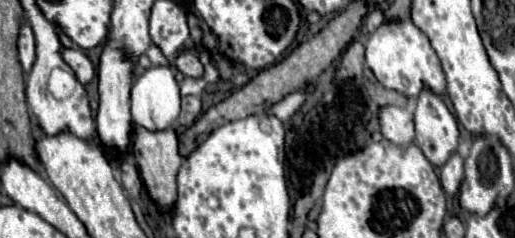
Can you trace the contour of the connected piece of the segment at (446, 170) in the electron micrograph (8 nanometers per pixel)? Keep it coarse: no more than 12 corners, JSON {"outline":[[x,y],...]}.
{"outline":[[455,152],[439,174],[443,190],[453,196],[463,180],[463,156]]}

